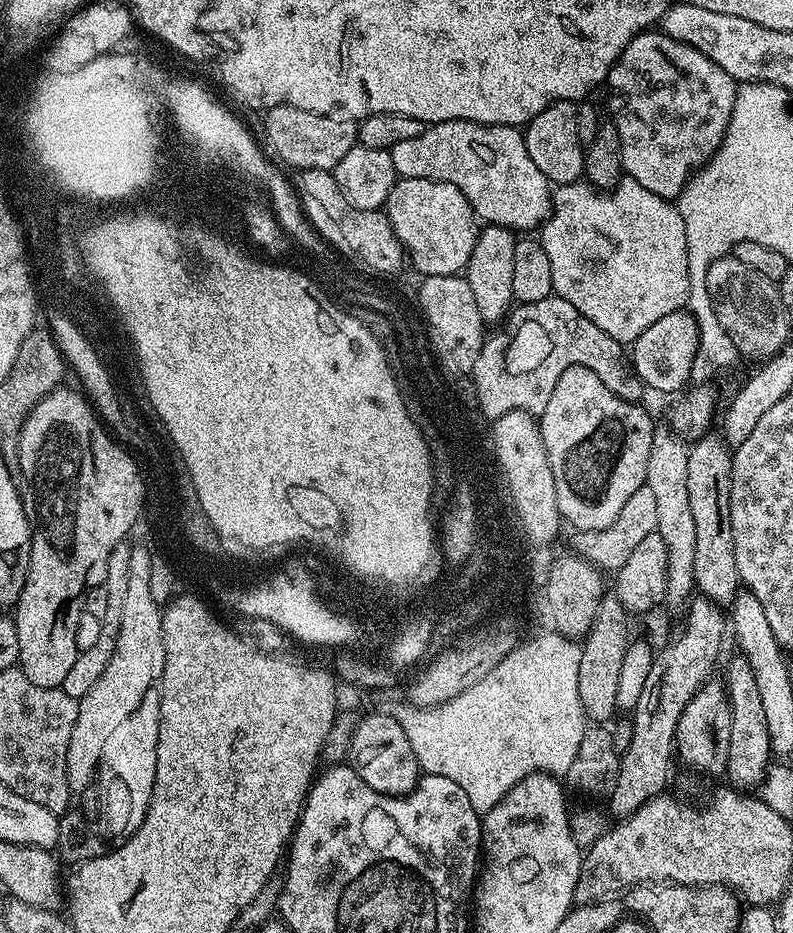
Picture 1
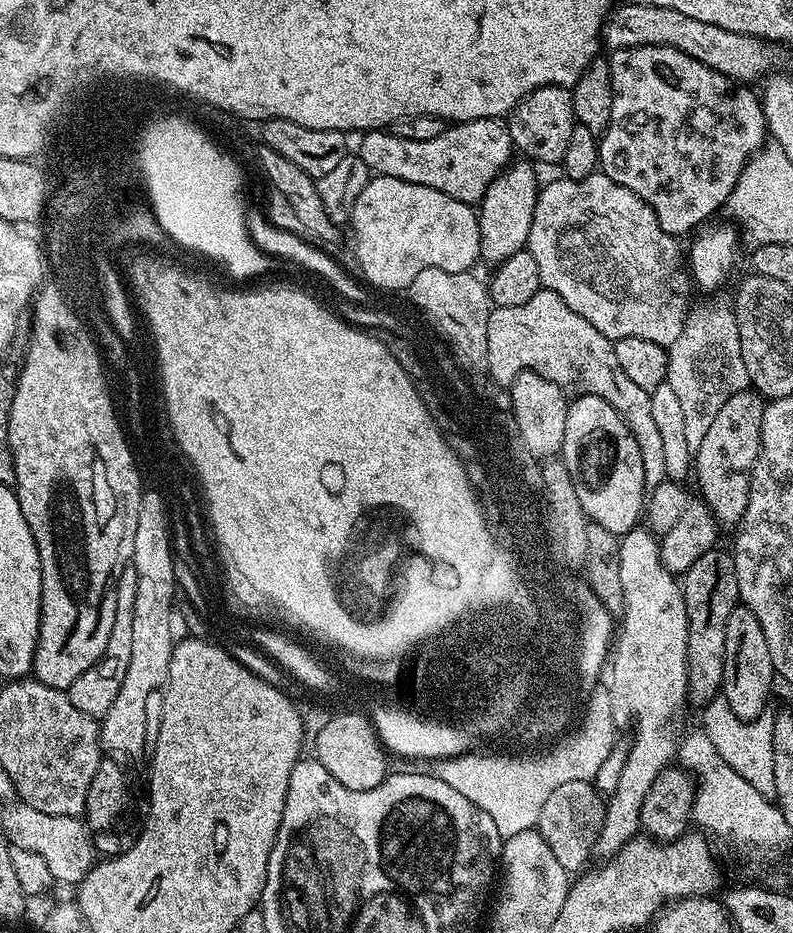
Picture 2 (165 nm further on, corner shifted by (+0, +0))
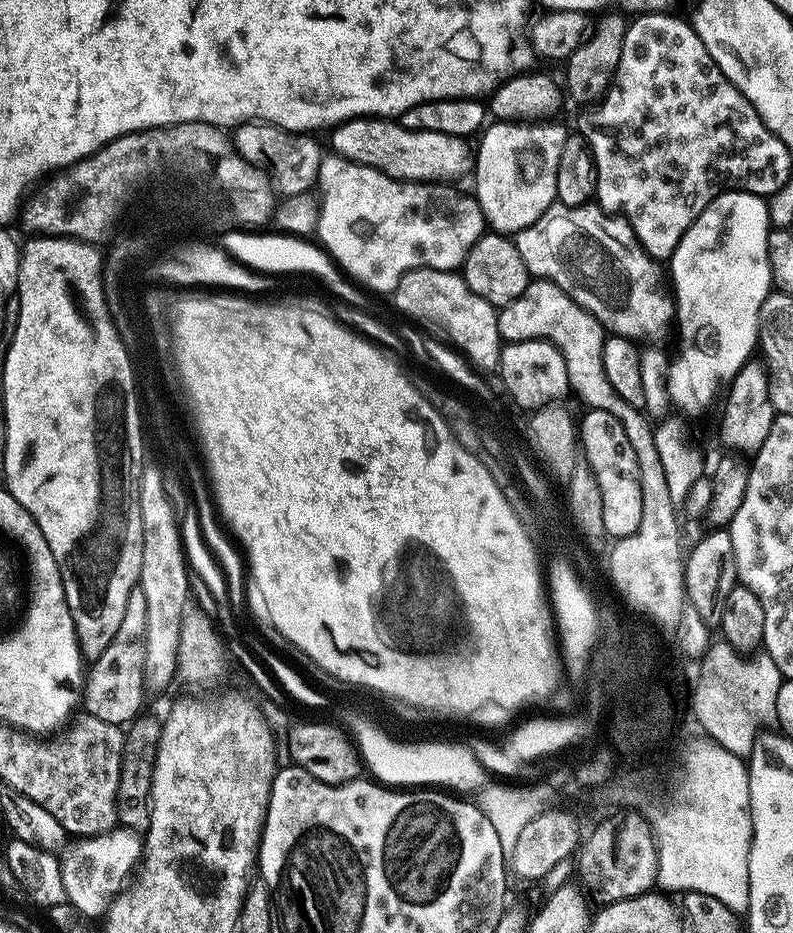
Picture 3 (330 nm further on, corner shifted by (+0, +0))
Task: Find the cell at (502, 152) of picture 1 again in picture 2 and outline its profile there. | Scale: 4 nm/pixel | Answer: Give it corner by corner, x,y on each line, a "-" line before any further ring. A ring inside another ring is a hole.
500,118
466,120
445,127
438,138
411,140
398,138
391,130
369,130
359,140
358,154
366,162
369,173
430,186
473,206
479,205
494,178
500,176
514,156
508,125

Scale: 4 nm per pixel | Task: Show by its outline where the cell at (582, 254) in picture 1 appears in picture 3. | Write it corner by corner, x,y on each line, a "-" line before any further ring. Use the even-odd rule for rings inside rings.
589,202
587,204
576,205
573,208
562,203
552,204
542,214
542,218
538,218
530,226
526,226
522,231
515,233
514,239
518,246
518,254
522,254
522,262
526,262
528,267
529,277
539,278
542,280
549,280
552,284
557,284
561,290
569,296
574,302
578,302
578,306
582,306
585,310
600,323
605,330
614,336
624,336
627,340
633,342
641,342
640,340
648,340
644,342
660,342
660,339
668,332
668,327
671,329
674,324
674,317
676,314
676,301
673,293
670,291
669,281
666,279
666,272
664,272
659,263
652,259
652,255
640,245
638,238
628,221
619,214
605,212
599,204

